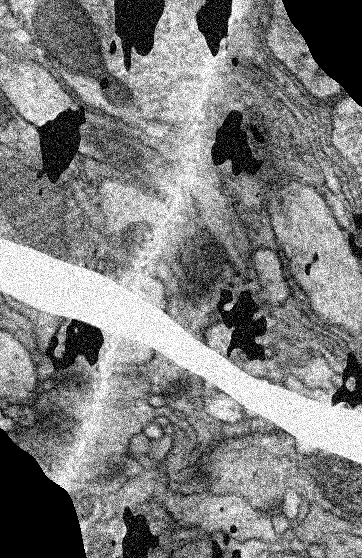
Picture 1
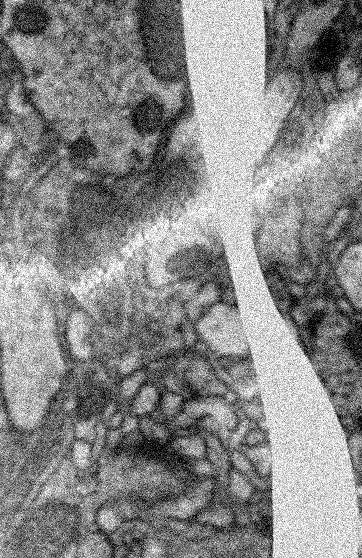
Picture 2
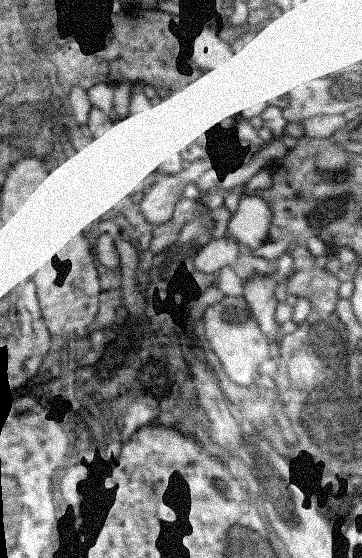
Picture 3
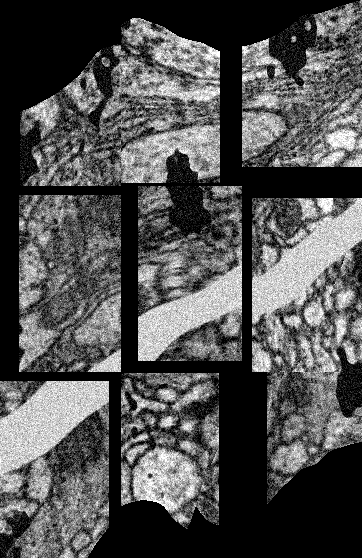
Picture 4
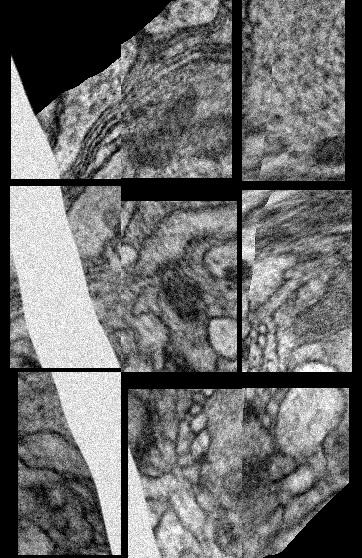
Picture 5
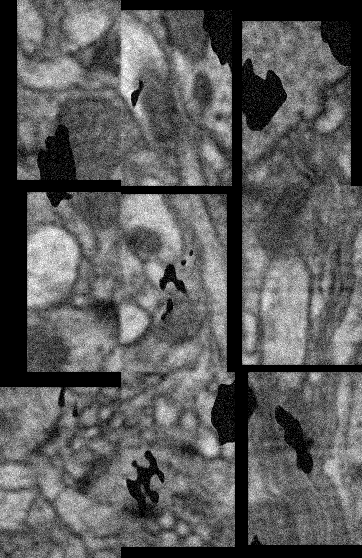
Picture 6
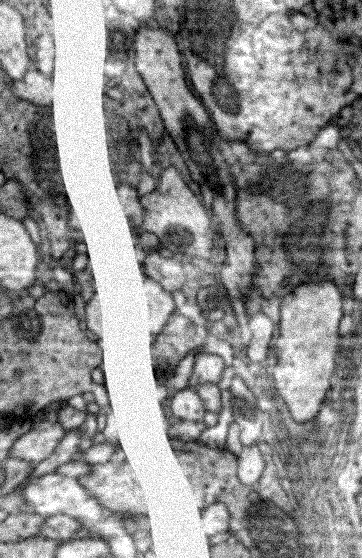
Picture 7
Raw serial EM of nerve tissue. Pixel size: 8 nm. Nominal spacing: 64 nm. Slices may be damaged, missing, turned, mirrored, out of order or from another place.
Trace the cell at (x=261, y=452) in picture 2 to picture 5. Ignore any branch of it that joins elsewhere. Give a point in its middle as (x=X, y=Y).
(x=183, y=504)

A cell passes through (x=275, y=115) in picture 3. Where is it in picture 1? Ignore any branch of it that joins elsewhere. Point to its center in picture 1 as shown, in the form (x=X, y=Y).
(x=231, y=514)

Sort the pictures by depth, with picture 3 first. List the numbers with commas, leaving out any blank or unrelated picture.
3, 6, 5, 1, 7, 4, 2

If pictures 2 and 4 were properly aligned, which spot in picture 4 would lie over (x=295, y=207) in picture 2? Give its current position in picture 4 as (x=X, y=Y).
(x=104, y=434)

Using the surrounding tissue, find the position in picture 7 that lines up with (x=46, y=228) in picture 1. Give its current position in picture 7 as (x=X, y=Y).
(x=58, y=181)

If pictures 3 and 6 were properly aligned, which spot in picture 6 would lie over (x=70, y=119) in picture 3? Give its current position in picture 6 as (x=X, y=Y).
(x=254, y=422)

